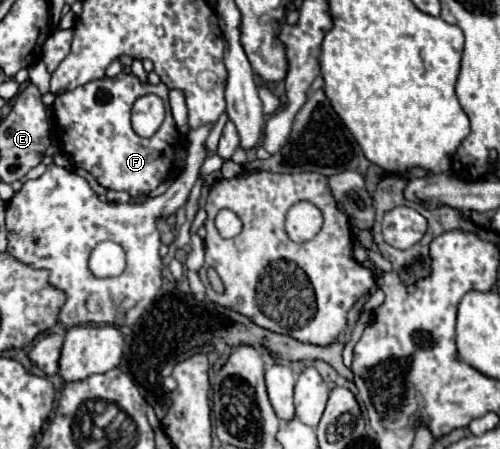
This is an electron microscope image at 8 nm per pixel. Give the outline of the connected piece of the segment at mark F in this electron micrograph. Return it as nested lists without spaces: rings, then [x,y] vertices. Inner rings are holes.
[[[118,73],[112,79],[102,77],[82,87],[76,87],[74,91],[56,95],[54,117],[62,133],[60,135],[62,149],[70,155],[70,159],[78,167],[94,175],[96,181],[104,185],[106,189],[126,191],[132,197],[138,197],[142,193],[154,191],[170,173],[170,167],[174,163],[172,145],[178,139],[178,129],[174,125],[174,119],[168,107],[168,87],[164,83],[158,83],[158,85],[140,83],[140,79],[134,73]],[[146,93],[162,95],[166,103],[166,119],[162,123],[162,129],[158,129],[158,133],[150,139],[138,137],[130,125],[130,109],[134,105],[134,99]],[[104,127],[110,131],[104,133]]]

